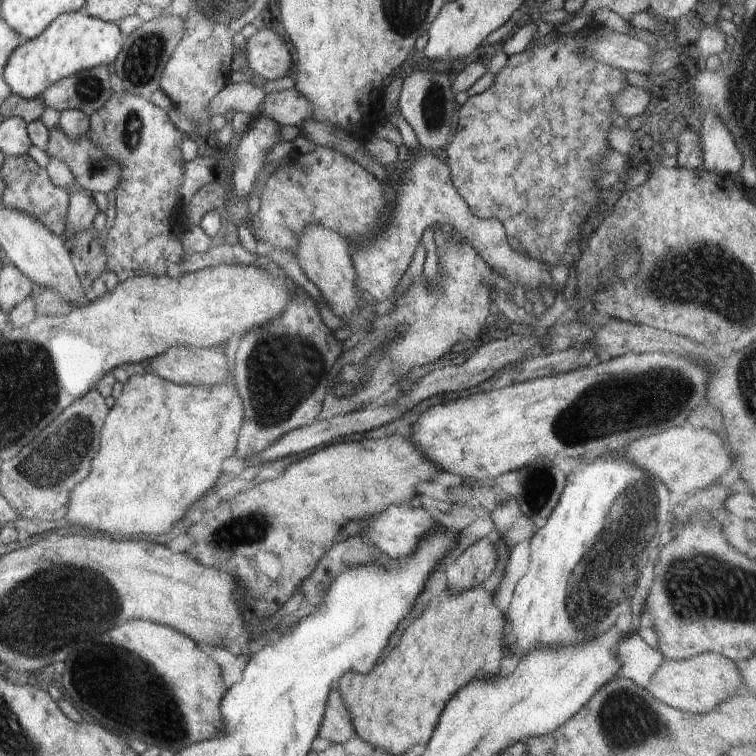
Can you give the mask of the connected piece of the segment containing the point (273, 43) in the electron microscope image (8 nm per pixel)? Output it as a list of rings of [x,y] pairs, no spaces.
[[[260,28],[246,46],[251,72],[264,80],[278,80],[290,73],[292,63],[288,44],[276,31]]]

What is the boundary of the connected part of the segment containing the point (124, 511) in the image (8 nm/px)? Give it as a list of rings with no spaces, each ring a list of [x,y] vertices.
[[[231,372],[226,374],[226,378],[226,382],[216,386],[191,386],[164,383],[154,373],[130,376],[124,382],[122,394],[109,409],[90,474],[70,494],[68,523],[108,534],[118,532],[124,536],[132,536],[136,532],[146,536],[164,536],[173,530],[176,520],[182,520],[188,508],[216,484],[220,474],[214,472],[221,472],[222,462],[235,455],[238,432],[244,424],[242,400],[232,382]]]

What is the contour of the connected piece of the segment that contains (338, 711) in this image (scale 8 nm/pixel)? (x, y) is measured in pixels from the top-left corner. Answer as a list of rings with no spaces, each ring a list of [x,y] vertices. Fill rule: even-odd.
[[[338,688],[330,690],[326,711],[319,729],[319,737],[332,743],[344,745],[350,738],[355,737],[352,720],[348,714],[348,708],[342,700],[342,694]]]

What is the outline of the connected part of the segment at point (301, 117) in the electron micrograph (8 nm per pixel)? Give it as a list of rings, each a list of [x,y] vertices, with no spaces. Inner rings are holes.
[[[287,89],[266,94],[252,116],[262,116],[281,126],[302,130],[304,122],[314,116],[314,104],[298,90]]]

